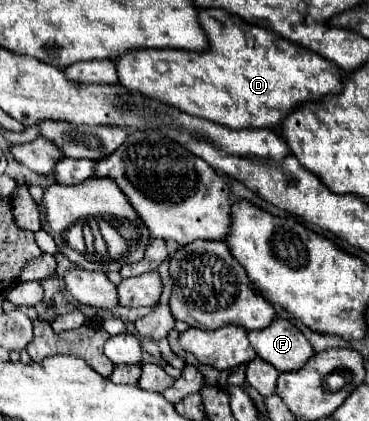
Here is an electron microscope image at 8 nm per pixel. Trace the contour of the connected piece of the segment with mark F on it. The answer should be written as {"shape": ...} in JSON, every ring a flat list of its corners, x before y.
{"shape":[[277,318,263,330,251,330,249,342,257,356,279,372,299,370,315,352,303,332,289,320]]}

